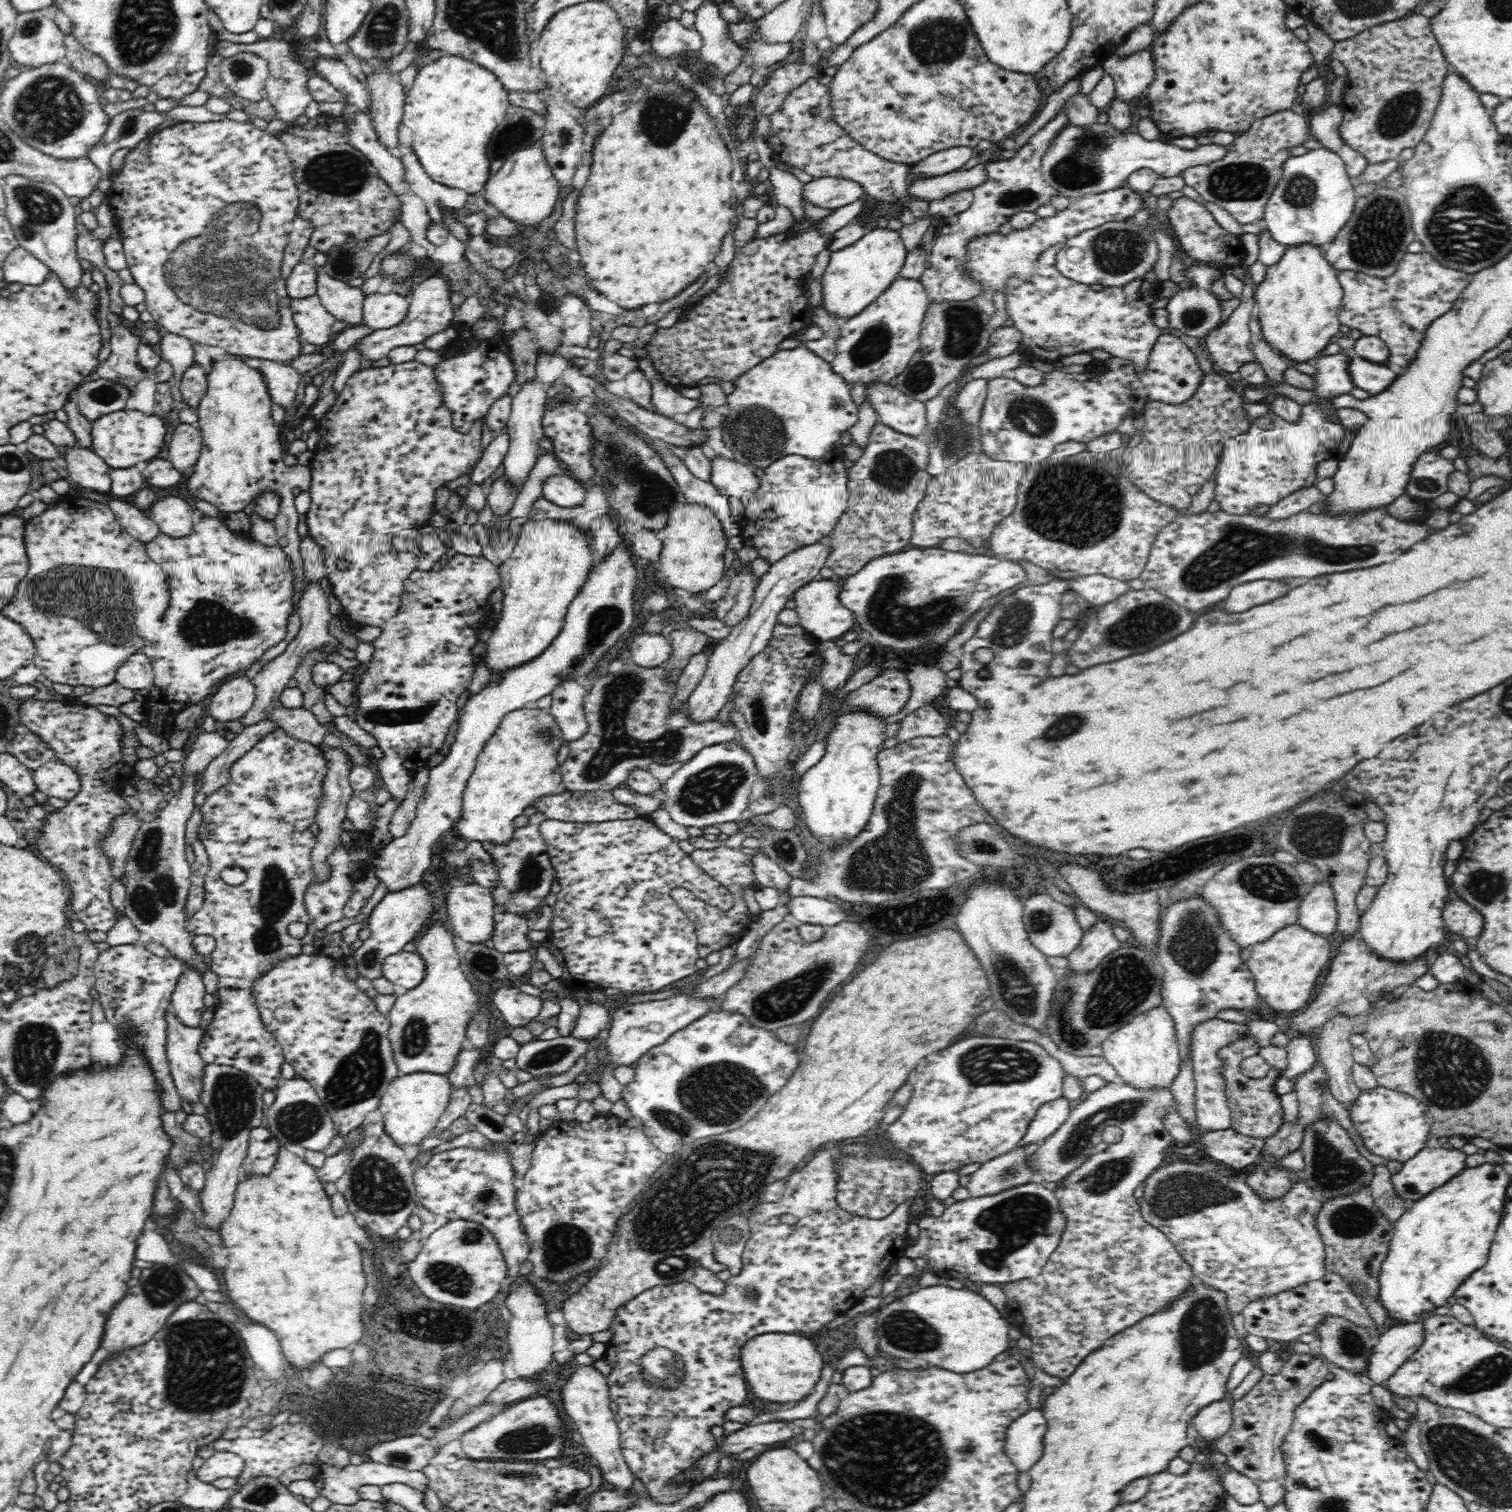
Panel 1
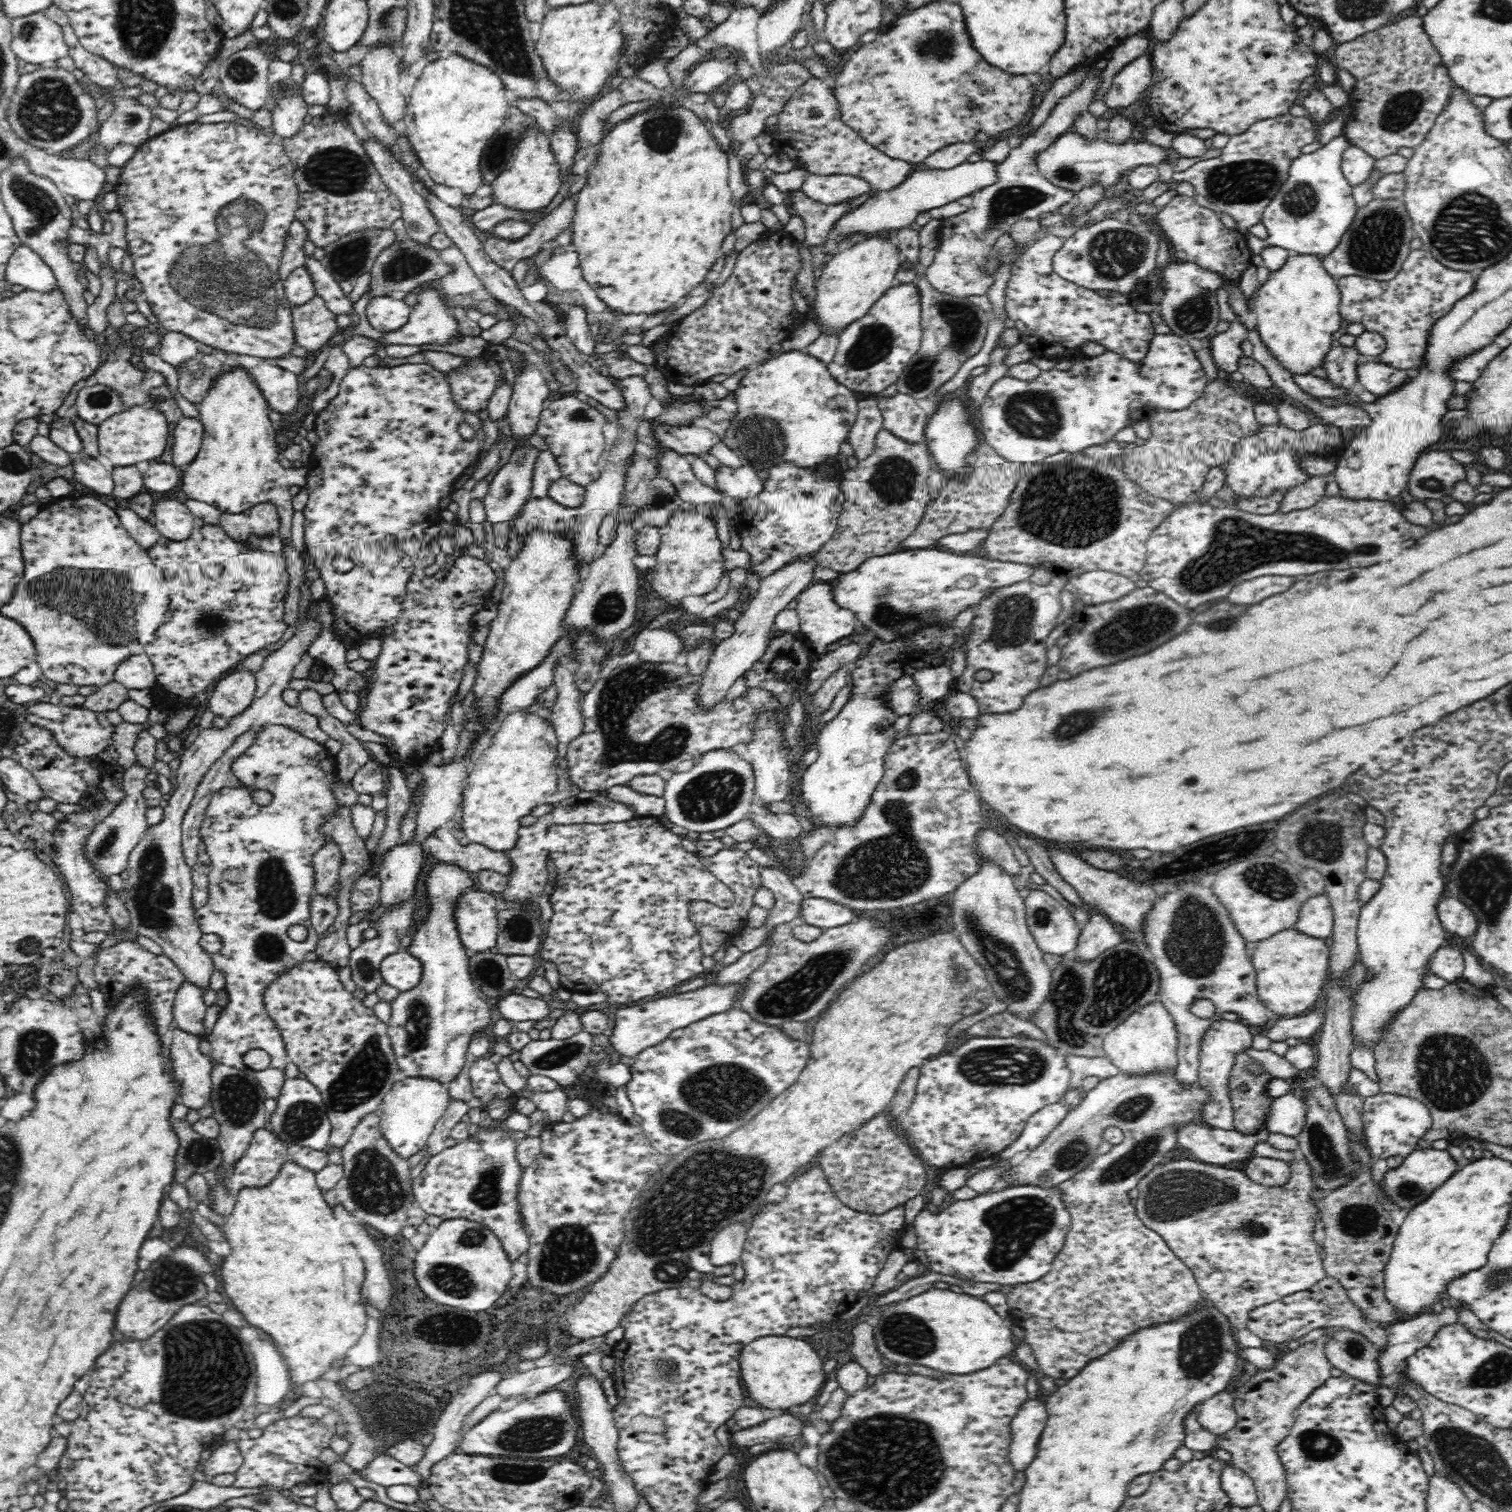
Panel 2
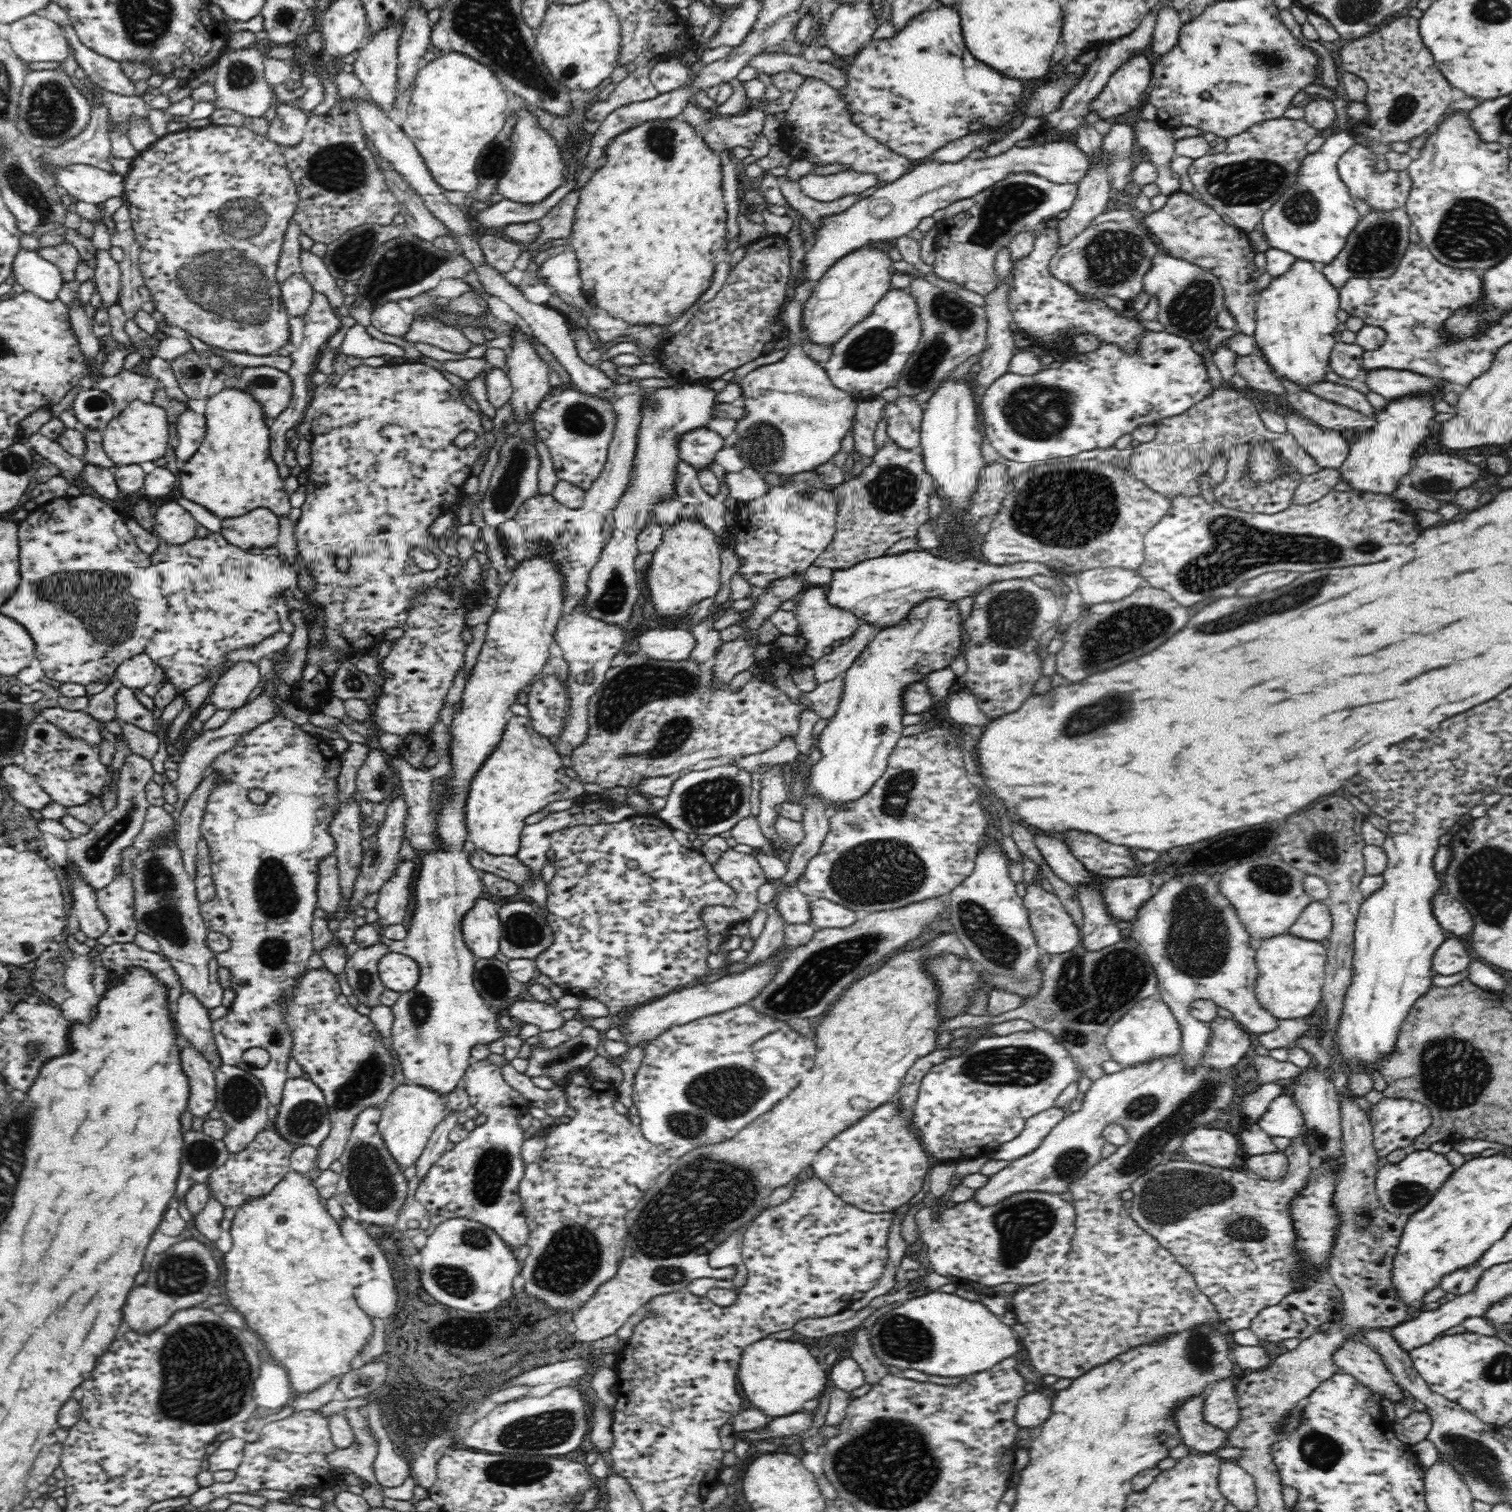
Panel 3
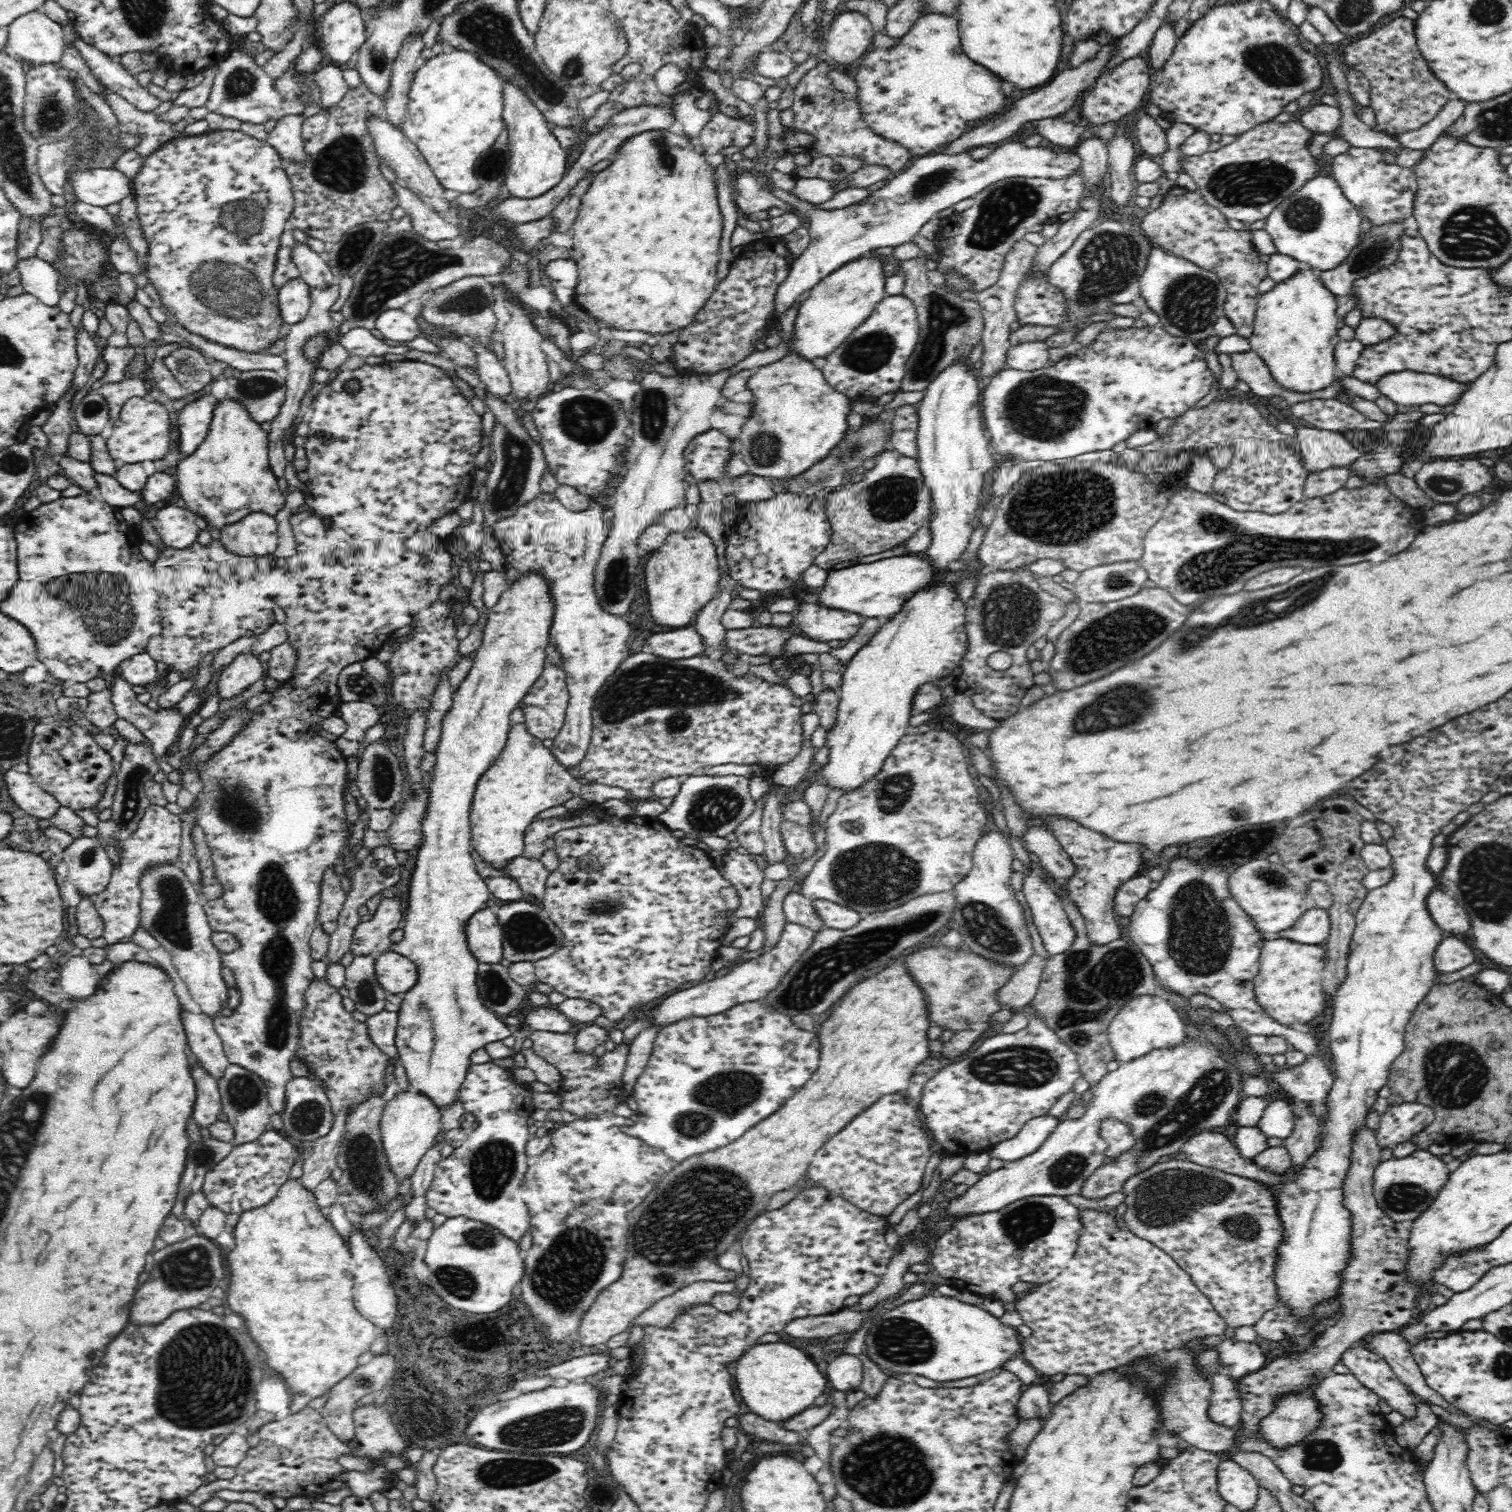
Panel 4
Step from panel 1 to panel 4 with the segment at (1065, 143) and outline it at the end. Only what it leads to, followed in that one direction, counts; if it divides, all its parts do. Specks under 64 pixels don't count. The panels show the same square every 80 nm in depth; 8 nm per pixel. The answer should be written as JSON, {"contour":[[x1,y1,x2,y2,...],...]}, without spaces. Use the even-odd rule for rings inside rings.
{"contour":[[1011,141,996,148,985,158,975,160,968,151,957,155,934,152,913,158,907,169,861,202,840,210,819,210,810,203,796,202,795,207,810,217,811,242,791,264,787,280,777,290,775,318,790,308,806,290,820,283,848,262,866,256,876,248,898,247,911,242,932,218,956,203,973,198,995,182,1007,178,1064,178,1081,168,1081,156,1073,149,1054,150,1048,146,1026,147]]}

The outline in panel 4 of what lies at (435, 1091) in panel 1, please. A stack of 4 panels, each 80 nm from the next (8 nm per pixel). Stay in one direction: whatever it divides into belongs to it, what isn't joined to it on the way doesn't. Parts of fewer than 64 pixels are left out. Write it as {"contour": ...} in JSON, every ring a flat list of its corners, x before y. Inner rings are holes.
{"contour":[[412,1088,387,1097,379,1127,390,1170,398,1179,412,1176,426,1150,434,1144,443,1125,441,1110,442,1107,436,1106,431,1098]]}

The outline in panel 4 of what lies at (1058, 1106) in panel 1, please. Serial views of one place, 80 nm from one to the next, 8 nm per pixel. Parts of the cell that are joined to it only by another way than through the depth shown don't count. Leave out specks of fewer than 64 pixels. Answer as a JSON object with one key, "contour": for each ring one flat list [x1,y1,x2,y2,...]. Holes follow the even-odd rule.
{"contour":[[1050,1113,1031,1118,1012,1138,995,1144,990,1150,991,1158,1011,1162,1036,1152,1050,1133,1056,1128,1062,1117]]}

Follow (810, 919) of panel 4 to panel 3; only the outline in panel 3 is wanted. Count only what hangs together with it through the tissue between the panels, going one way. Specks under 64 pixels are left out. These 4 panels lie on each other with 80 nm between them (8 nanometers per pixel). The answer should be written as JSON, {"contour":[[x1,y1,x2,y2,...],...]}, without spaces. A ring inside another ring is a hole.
{"contour":[[766,878,766,883,774,885,776,909,789,925,810,923,810,898,796,885,785,884,782,878]]}

